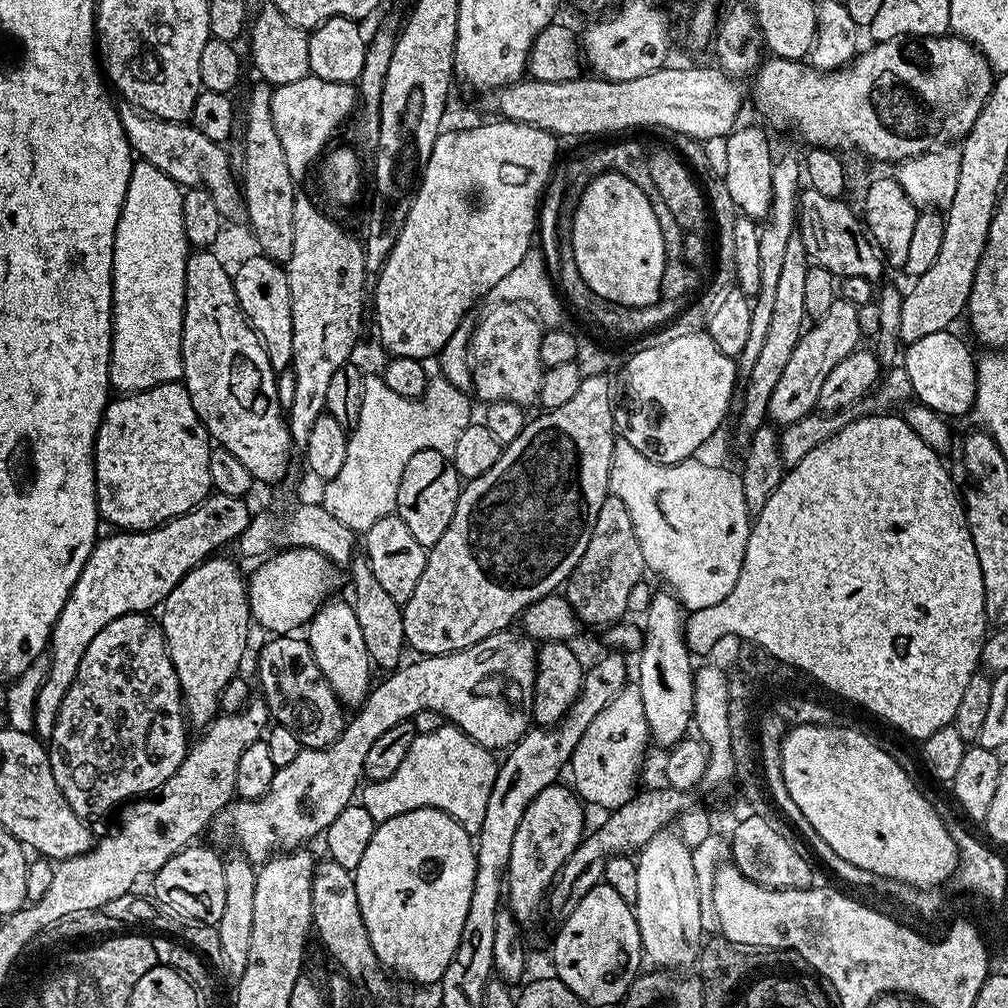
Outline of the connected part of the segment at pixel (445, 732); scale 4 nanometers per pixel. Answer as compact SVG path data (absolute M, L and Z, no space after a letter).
M445 722L441 728L434 730L434 734L422 734L414 738L414 746L410 746L410 754L402 758L402 766L390 774L385 780L373 780L363 785L359 793L359 803L377 822L389 820L398 814L406 814L410 810L419 808L437 808L450 818L454 818L462 827L473 834L482 830L482 818L486 818L486 802L490 802L490 790L494 786L498 760L489 749L478 742L474 742L464 731L454 724Z

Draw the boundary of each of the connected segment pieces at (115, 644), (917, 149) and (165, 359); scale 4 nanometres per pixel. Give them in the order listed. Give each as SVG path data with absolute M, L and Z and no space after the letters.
M131 612L111 620L102 631L94 634L94 642L90 642L90 646L86 646L86 654L82 654L78 674L74 674L74 682L70 686L70 690L66 690L66 698L62 698L62 706L58 710L58 722L54 722L54 730L46 744L50 758L50 770L54 770L54 782L58 782L58 790L62 790L62 794L66 798L66 802L70 802L74 814L85 818L104 816L111 808L116 810L125 802L159 792L160 787L166 782L166 778L173 776L178 770L178 766L182 766L184 756L190 747L188 732L190 733L190 725L186 719L178 674L168 653L164 630L151 615Z
M955 34L943 36L910 36L899 40L881 40L871 45L869 52L861 51L850 64L837 68L835 71L820 71L799 60L781 60L779 58L768 58L756 69L752 80L752 100L756 108L778 127L797 128L804 140L809 140L809 145L818 148L839 149L839 144L845 144L848 148L857 148L876 160L893 160L899 162L908 160L912 156L920 156L923 152L931 152L941 146L951 145L953 142L960 142L974 126L975 119L983 108L988 95L992 90L994 73L985 56L976 49L968 40Z
M133 163L122 214L116 227L112 259L112 361L108 367L108 382L120 394L144 392L159 384L175 384L184 379L184 356L180 347L190 245L186 232L182 230L183 197L181 185L162 174L158 166Z

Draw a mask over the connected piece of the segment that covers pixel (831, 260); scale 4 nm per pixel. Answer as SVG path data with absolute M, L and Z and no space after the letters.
M808 186L798 196L798 235L808 251L809 261L822 267L836 278L866 278L876 282L886 264L875 243L870 239L861 217L847 204L847 199L826 198Z

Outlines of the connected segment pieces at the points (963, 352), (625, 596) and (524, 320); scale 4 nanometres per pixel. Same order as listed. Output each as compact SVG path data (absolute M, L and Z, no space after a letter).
M952 330L929 334L907 345L902 365L910 376L913 397L945 418L964 418L976 403L976 365L972 352Z
M609 494L602 502L602 510L598 510L586 554L582 554L578 566L574 566L566 581L568 605L585 625L611 626L623 617L620 615L628 612L630 590L634 590L634 586L638 586L645 576L642 546L638 546L634 522L630 522L630 510L626 510L622 498Z
M496 302L470 332L471 387L483 402L509 400L521 406L536 404L545 366L539 357L542 325L527 307L516 302Z

